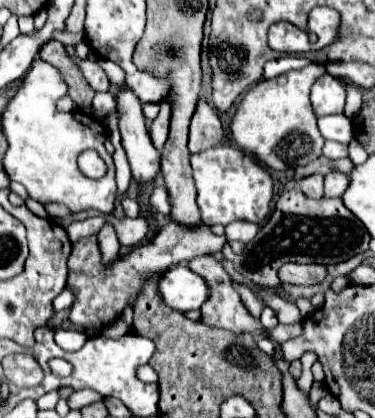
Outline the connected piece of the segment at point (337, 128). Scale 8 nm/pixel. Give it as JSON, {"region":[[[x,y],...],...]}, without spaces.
{"region":[[[343,114],[319,118],[319,130],[325,140],[337,140],[337,142],[349,144],[353,138],[353,124]]]}

